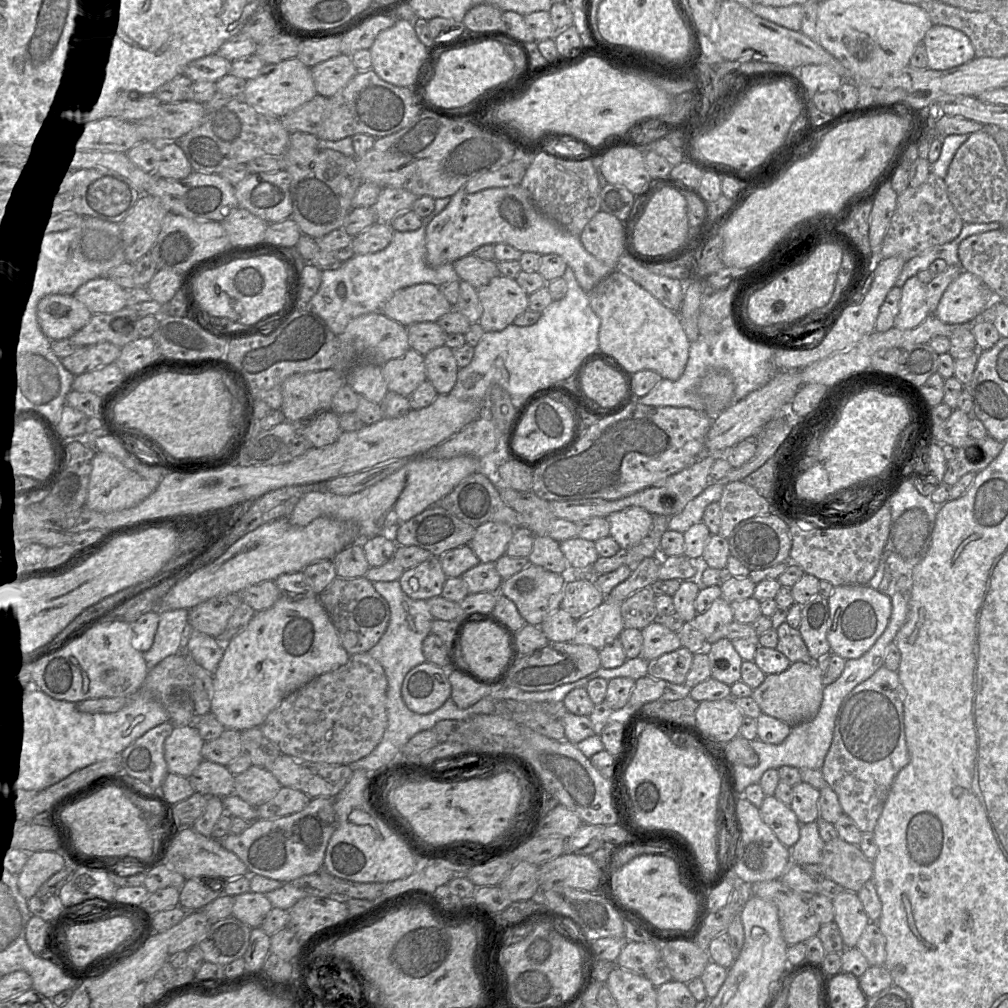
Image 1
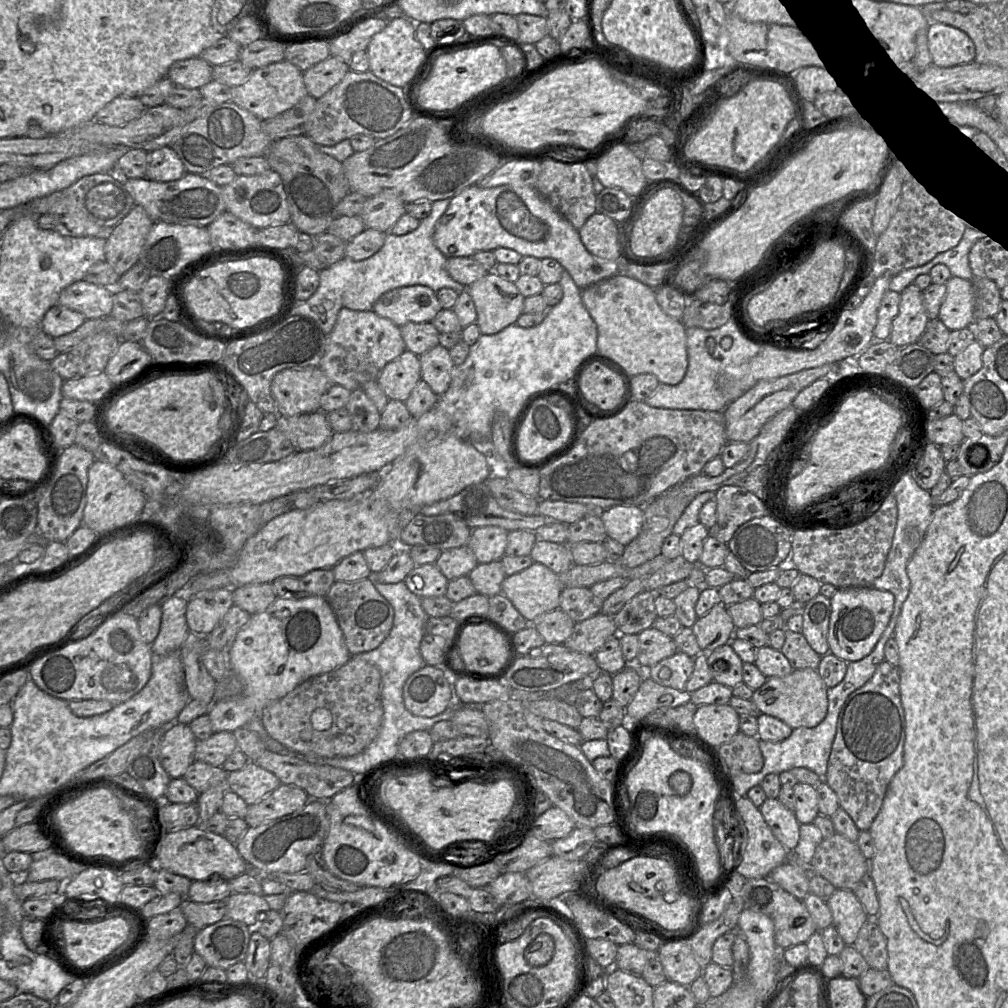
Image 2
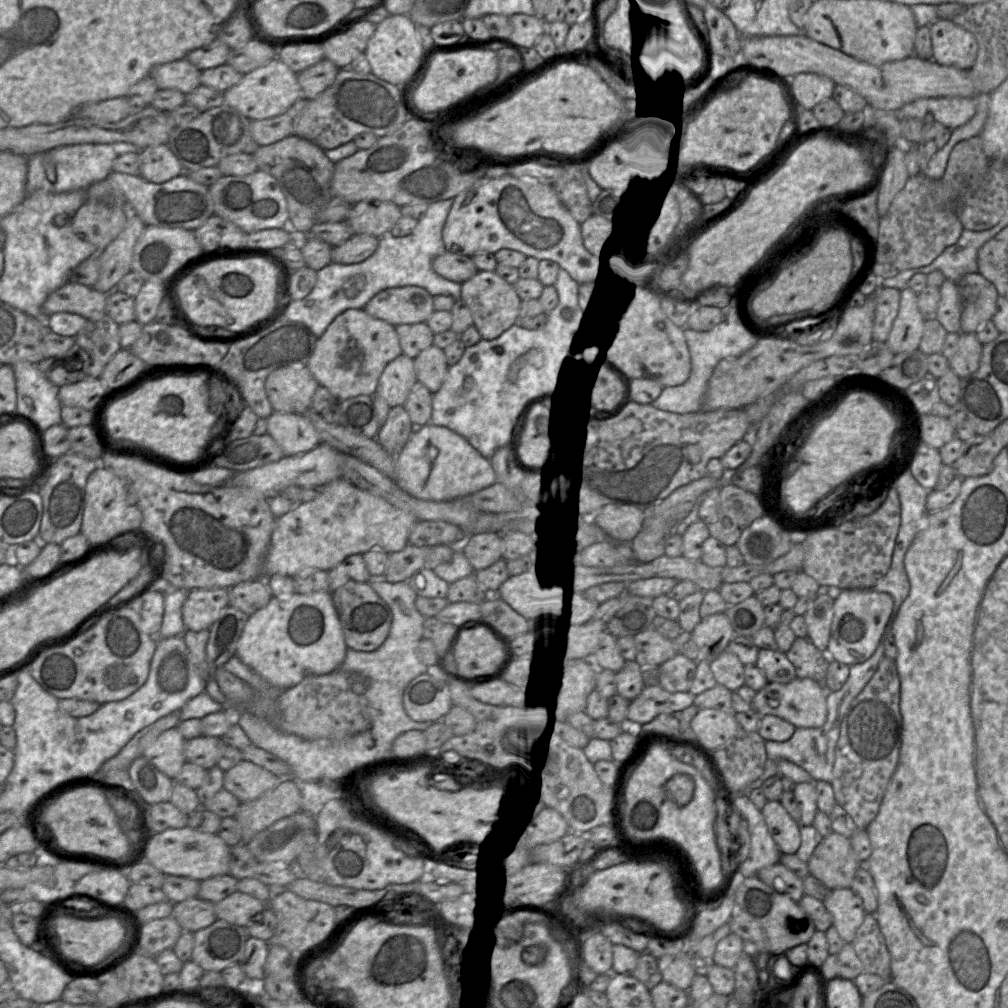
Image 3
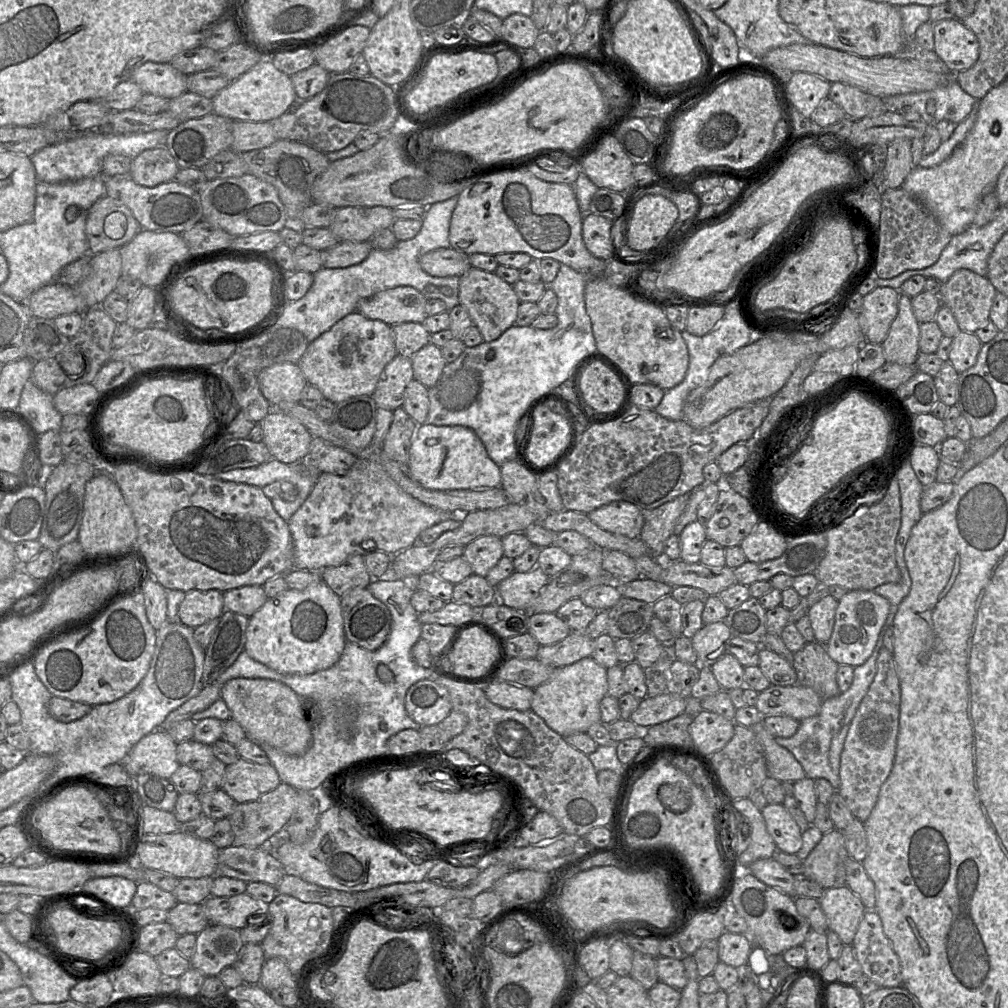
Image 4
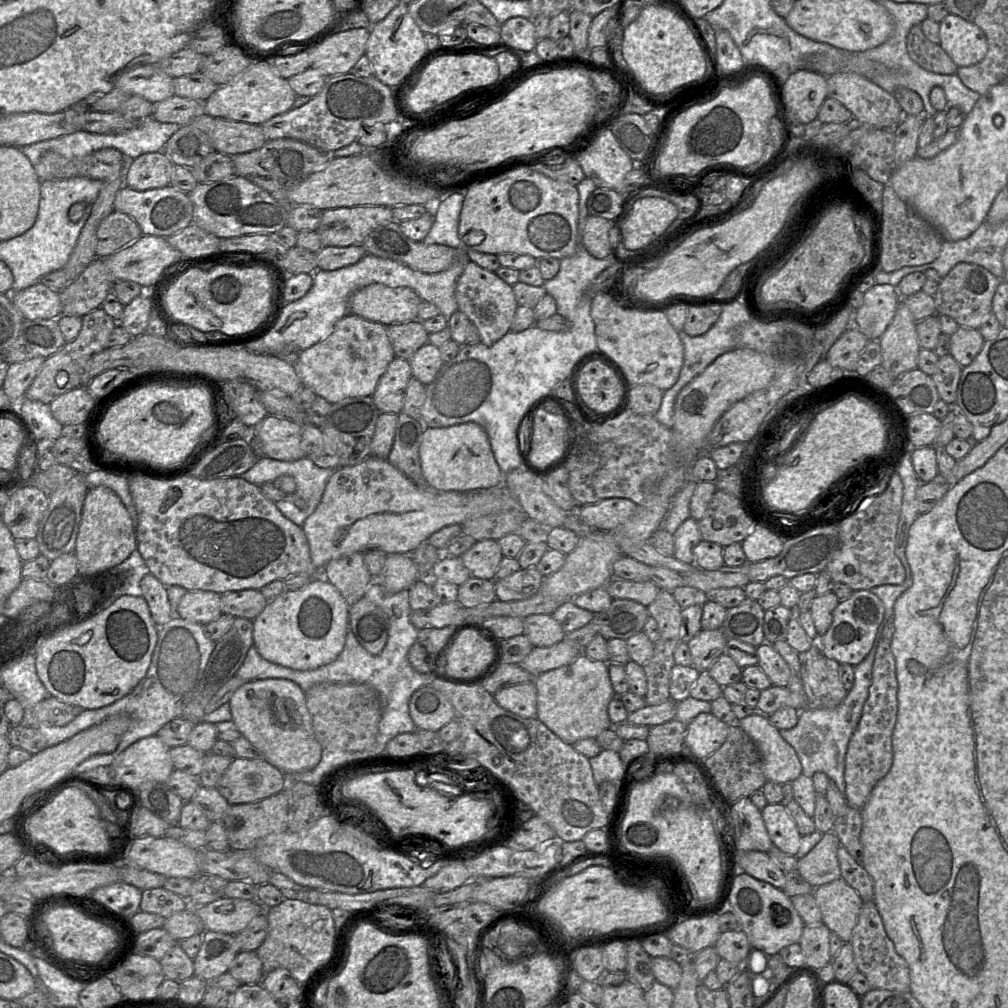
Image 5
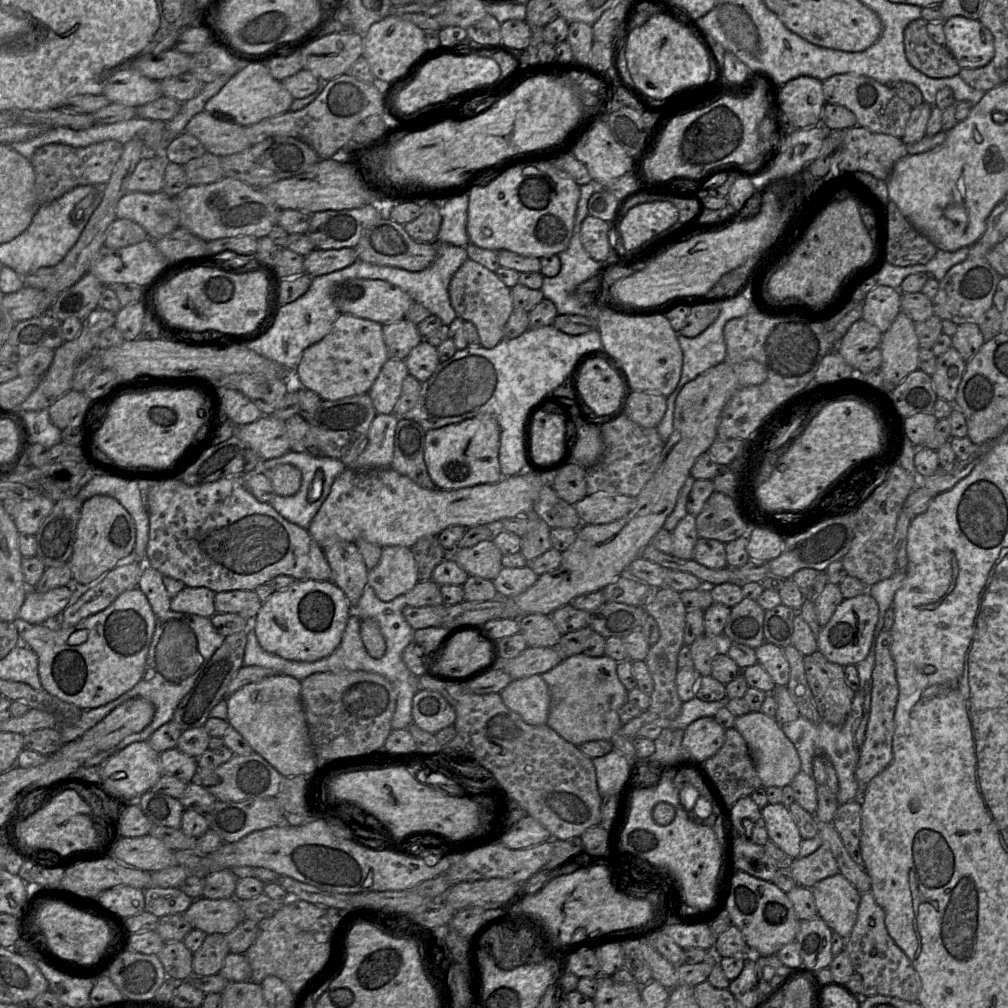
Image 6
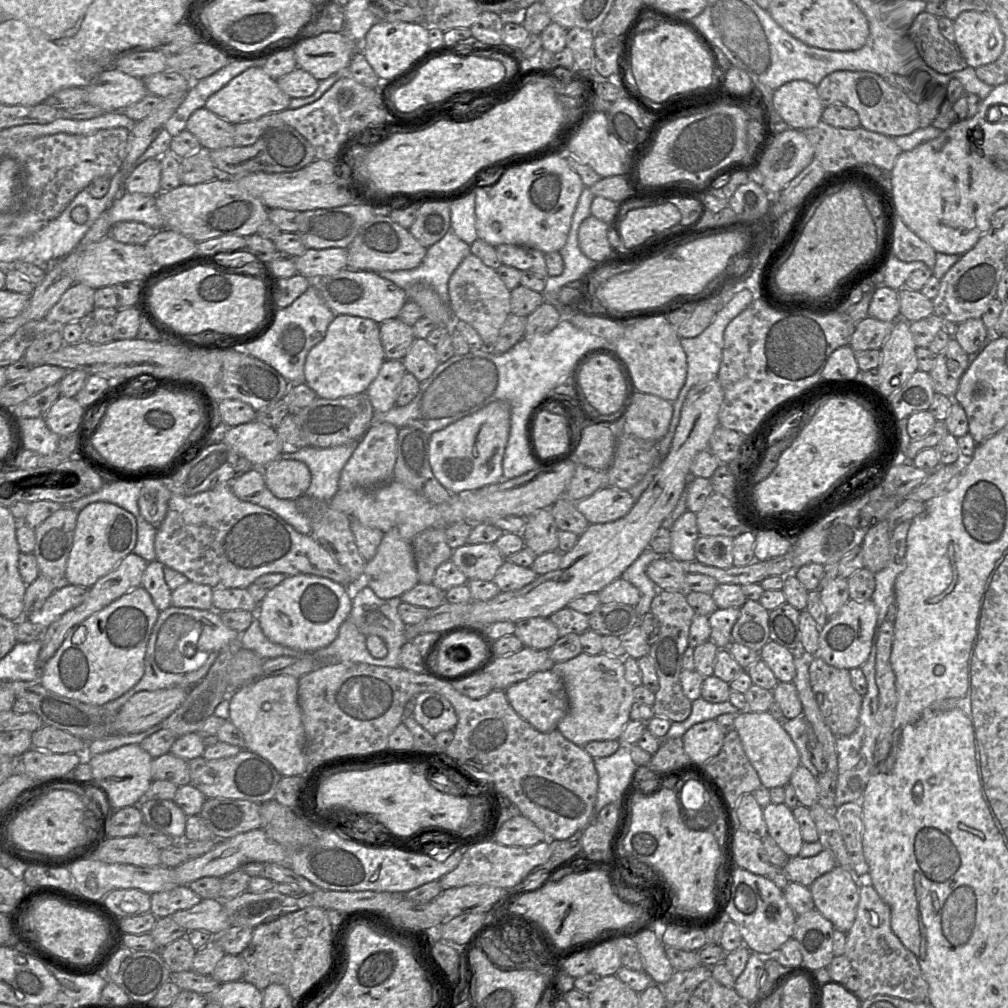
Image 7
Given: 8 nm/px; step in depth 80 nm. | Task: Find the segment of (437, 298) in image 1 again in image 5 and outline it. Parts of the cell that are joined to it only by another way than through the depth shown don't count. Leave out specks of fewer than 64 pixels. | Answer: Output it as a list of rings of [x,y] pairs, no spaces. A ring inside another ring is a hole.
[[[373,283],[355,291],[348,301],[348,313],[368,321],[390,326],[418,320],[418,307],[422,302],[408,287],[388,287]]]

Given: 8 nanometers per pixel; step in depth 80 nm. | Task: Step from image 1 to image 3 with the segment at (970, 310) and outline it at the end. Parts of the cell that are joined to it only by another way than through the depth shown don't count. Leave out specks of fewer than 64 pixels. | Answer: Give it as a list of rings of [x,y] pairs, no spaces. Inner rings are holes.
[[[946,279],[940,294],[936,319],[948,333],[961,333],[961,296],[956,283]]]

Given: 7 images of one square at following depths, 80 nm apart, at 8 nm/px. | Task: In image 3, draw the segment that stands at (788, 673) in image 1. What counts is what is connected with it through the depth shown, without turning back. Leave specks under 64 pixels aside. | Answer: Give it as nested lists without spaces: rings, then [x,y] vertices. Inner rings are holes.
[[[796,677],[788,683],[768,682],[756,692],[751,704],[759,715],[775,715],[796,728],[817,728],[826,721],[827,693],[825,688],[816,681]]]

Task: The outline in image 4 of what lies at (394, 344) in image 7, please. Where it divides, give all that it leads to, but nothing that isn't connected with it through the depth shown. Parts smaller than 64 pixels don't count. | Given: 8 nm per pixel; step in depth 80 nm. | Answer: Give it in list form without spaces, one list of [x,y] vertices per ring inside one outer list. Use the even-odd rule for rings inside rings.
[[[399,323],[392,326],[392,332],[397,353],[408,358],[430,343],[431,334],[422,323]]]

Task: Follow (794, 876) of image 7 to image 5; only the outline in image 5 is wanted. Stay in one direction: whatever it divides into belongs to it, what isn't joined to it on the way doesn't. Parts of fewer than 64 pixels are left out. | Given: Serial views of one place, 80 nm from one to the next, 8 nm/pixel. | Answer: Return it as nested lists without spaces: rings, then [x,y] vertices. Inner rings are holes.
[[[833,831],[822,834],[821,840],[802,858],[797,871],[814,888],[841,878],[837,857],[840,841]]]

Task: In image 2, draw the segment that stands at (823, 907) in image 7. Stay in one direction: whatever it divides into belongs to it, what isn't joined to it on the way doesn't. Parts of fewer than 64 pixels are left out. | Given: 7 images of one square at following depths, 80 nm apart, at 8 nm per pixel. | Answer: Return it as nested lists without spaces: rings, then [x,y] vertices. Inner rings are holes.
[[[836,889],[826,902],[832,913],[833,925],[842,940],[846,945],[853,945],[868,920],[863,905],[853,891],[846,889]]]

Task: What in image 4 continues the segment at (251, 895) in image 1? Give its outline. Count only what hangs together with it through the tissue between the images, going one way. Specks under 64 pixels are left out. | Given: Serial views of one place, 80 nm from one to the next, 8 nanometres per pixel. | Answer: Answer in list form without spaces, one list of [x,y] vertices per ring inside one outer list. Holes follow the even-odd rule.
[[[246,891],[229,897],[210,896],[202,904],[210,924],[236,929],[244,928],[252,914],[267,906]]]

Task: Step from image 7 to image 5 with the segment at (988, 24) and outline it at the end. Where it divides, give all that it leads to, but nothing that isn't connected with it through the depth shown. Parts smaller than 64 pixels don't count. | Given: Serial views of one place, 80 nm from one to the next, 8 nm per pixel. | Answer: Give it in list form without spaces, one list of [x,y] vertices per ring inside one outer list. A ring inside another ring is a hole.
[[[949,14],[939,25],[940,46],[958,67],[975,65],[984,59],[987,37],[976,24]]]

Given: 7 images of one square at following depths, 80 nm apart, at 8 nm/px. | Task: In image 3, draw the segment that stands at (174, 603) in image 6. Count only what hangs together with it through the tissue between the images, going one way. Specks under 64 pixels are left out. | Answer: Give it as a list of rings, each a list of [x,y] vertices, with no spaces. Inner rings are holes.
[[[226,588],[194,589],[187,593],[182,619],[187,630],[209,629],[228,604]]]

